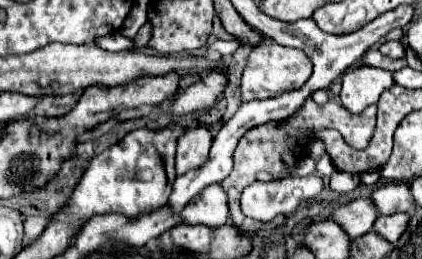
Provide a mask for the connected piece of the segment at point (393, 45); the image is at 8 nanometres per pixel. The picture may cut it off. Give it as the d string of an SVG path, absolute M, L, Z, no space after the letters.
M389 40L381 44L381 54L389 56L389 58L405 58L405 46L399 40Z

